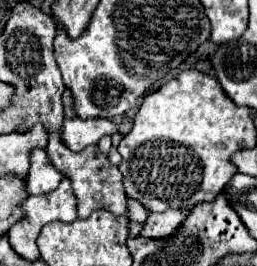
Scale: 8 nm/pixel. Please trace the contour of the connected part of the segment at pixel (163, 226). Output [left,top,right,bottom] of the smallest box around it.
[141,209,185,239]

